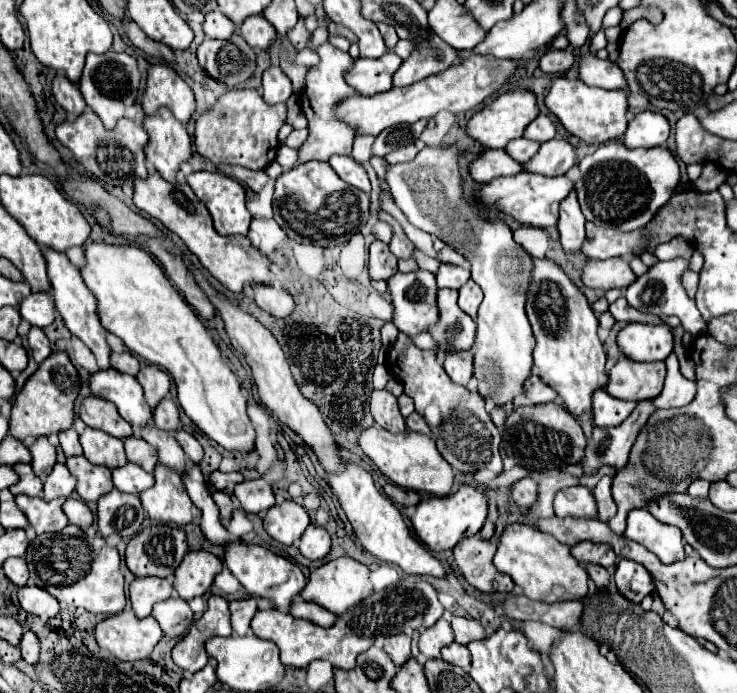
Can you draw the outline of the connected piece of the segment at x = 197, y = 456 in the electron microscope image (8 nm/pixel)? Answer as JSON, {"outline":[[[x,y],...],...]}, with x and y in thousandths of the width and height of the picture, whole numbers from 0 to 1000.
{"outline":[[[243,620],[243,623],[240,623],[240,638],[246,641],[248,652],[254,655],[254,661],[256,661],[262,670],[270,670],[270,667],[275,664],[275,646],[273,646],[273,641],[270,641],[259,626],[254,626],[251,620]]]}

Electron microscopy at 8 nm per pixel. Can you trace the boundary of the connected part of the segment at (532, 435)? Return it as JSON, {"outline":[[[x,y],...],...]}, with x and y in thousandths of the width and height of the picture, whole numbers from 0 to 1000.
{"outline":[[[742,580],[726,586],[699,589],[680,620],[682,646],[688,658],[699,664],[699,670],[720,678],[720,681],[745,681],[764,678],[775,670],[786,670],[794,652],[794,629],[780,603],[767,592],[761,580]]]}

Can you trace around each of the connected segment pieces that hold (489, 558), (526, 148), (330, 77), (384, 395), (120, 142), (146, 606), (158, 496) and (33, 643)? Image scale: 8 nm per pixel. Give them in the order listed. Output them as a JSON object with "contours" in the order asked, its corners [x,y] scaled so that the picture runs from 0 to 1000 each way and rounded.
{"contours":[[[[650,773],[628,776],[617,791],[617,811],[626,820],[631,837],[653,854],[693,854],[699,840],[693,831],[677,825],[669,817],[669,799],[674,788]]],[[[699,199],[693,202],[688,211],[685,211],[685,219],[701,231],[701,234],[715,234],[720,231],[720,225],[726,225],[726,219],[731,216],[731,205],[723,205],[723,202],[715,202],[715,199]]],[[[446,61],[436,63],[427,69],[433,78],[433,92],[422,95],[417,101],[417,127],[414,127],[414,144],[411,144],[411,162],[419,173],[419,199],[417,205],[406,214],[406,237],[419,234],[419,231],[446,231],[449,225],[474,225],[479,199],[482,199],[482,185],[457,173],[455,167],[455,153],[474,141],[482,139],[479,127],[468,118],[468,104],[474,101],[474,78],[449,66]]],[[[506,563],[503,569],[503,597],[517,618],[528,623],[550,623],[550,603],[541,595],[539,574],[525,563]]],[[[121,156],[102,173],[102,176],[85,176],[77,182],[77,202],[94,214],[102,225],[102,231],[115,242],[118,251],[126,251],[137,263],[148,268],[164,268],[178,271],[183,257],[199,257],[199,240],[194,228],[194,211],[199,208],[199,190],[194,182],[186,182],[183,176],[167,170],[156,182],[156,188],[145,190],[140,185],[140,176],[129,162]]],[[[183,834],[175,846],[175,866],[186,892],[205,886],[210,869],[227,866],[235,857],[235,848],[221,834]]],[[[213,670],[208,687],[210,701],[191,713],[191,727],[208,753],[235,753],[251,759],[270,747],[270,736],[254,716],[248,693],[240,681],[232,681],[232,675],[221,675],[221,670]]],[[[34,909],[26,935],[28,935],[31,952],[37,958],[50,958],[53,955],[53,921],[42,909]]]]}

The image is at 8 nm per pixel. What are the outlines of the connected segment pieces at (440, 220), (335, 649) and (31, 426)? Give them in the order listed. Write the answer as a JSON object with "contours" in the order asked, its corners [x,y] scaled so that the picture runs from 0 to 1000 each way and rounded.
{"contours":[[[[617,211],[604,214],[574,214],[569,225],[550,240],[525,237],[522,263],[536,286],[536,294],[547,303],[552,317],[574,335],[582,335],[601,346],[607,355],[617,358],[639,378],[639,401],[653,413],[658,430],[650,442],[647,453],[647,505],[645,505],[645,545],[650,548],[653,571],[669,574],[672,583],[693,583],[701,569],[710,566],[710,551],[718,545],[723,528],[723,479],[712,453],[712,430],[715,416],[720,410],[720,369],[696,346],[696,335],[680,317],[666,317],[661,309],[650,306],[639,283],[626,274],[623,240],[620,240],[623,219]]],[[[550,837],[531,851],[506,854],[501,866],[493,866],[474,883],[463,886],[449,906],[436,906],[419,895],[398,892],[376,877],[351,880],[341,895],[341,909],[357,924],[368,924],[381,938],[381,955],[387,961],[417,964],[422,952],[446,952],[455,964],[476,967],[482,964],[482,949],[506,932],[512,918],[531,918],[544,912],[569,909],[588,903],[601,886],[601,872],[593,863],[593,851],[579,837]]],[[[85,505],[72,508],[37,548],[31,563],[20,571],[15,589],[15,606],[12,606],[15,626],[26,635],[34,635],[39,629],[50,632],[50,629],[66,629],[94,620],[102,606],[102,577],[107,571],[107,560],[110,560],[110,548],[94,511]]]]}

